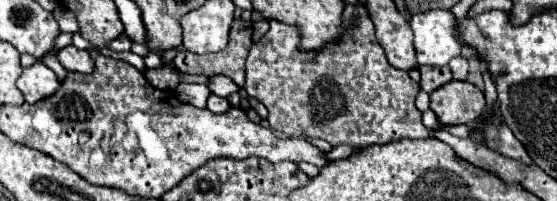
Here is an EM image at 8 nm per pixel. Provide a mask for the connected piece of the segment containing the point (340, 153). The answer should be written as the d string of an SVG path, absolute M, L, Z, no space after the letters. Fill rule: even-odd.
M339 145L339 147L333 147L329 153L325 153L325 157L329 161L337 161L337 159L345 159L349 153L353 153L355 147L349 147L349 145Z

